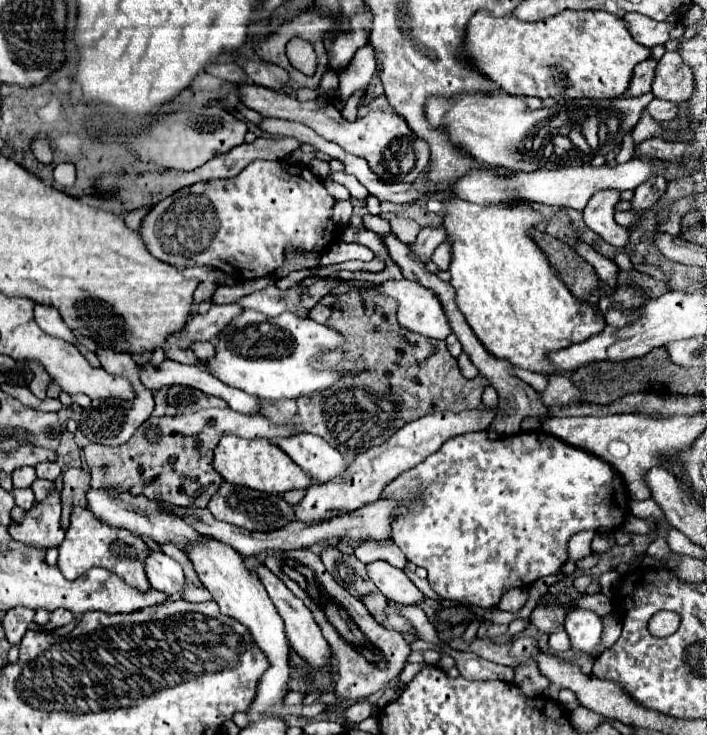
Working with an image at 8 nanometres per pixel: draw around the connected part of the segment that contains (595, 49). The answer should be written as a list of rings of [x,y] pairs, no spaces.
[[[479,11],[471,17],[469,25],[467,25],[467,39],[465,39],[465,51],[469,53],[471,59],[475,59],[475,65],[489,77],[493,79],[505,93],[509,95],[533,95],[533,97],[541,97],[541,99],[555,99],[555,101],[569,101],[569,99],[581,99],[581,97],[591,97],[591,99],[613,99],[613,97],[621,97],[629,85],[629,79],[631,79],[631,73],[633,73],[633,67],[647,59],[649,57],[649,49],[635,43],[631,33],[629,33],[629,27],[625,23],[623,17],[615,17],[607,11],[567,11],[567,13],[557,13],[555,17],[549,17],[549,19],[543,19],[543,21],[519,21],[517,17],[513,15],[507,15],[507,17],[493,17],[491,13],[487,11]]]

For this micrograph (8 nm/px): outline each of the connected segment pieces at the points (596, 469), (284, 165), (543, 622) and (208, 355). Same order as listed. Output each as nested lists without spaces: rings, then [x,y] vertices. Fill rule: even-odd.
[[[523,431],[505,439],[489,439],[487,433],[467,433],[463,437],[455,437],[451,441],[447,441],[443,445],[443,449],[439,449],[437,453],[433,453],[431,457],[427,457],[427,461],[419,463],[415,469],[409,469],[407,473],[399,475],[395,481],[391,481],[391,485],[387,485],[387,489],[383,491],[383,497],[393,497],[395,501],[399,501],[401,509],[399,509],[399,517],[393,521],[393,533],[391,539],[395,541],[395,545],[407,555],[407,559],[411,563],[415,563],[417,567],[425,567],[429,571],[429,585],[431,589],[447,601],[459,601],[459,603],[471,603],[477,607],[495,607],[501,599],[501,595],[507,589],[513,587],[529,587],[533,581],[553,575],[561,569],[561,565],[567,561],[567,541],[573,533],[579,531],[599,531],[599,533],[607,533],[611,529],[619,529],[623,525],[623,521],[629,515],[629,493],[627,487],[623,485],[623,479],[619,477],[619,473],[615,473],[615,469],[611,469],[611,465],[607,465],[607,461],[589,455],[583,449],[575,449],[563,441],[559,441],[557,437],[551,437],[543,431]],[[411,489],[425,489],[425,497],[421,503],[413,503],[411,499]]]
[[[253,161],[237,177],[211,179],[179,189],[165,197],[145,215],[141,223],[141,237],[153,257],[175,267],[207,265],[217,267],[235,281],[257,279],[273,273],[287,259],[287,251],[317,251],[329,249],[327,237],[333,205],[337,201],[327,193],[323,181],[309,171],[309,167],[287,161]]]
[[[539,607],[539,609],[535,609],[535,611],[531,613],[531,623],[533,623],[539,631],[551,635],[551,633],[555,633],[557,629],[563,627],[563,623],[565,623],[565,613],[563,613],[561,607]]]
[[[209,341],[195,343],[191,349],[197,353],[197,359],[199,359],[199,363],[201,363],[203,367],[205,367],[213,357],[215,357],[215,347],[213,347]]]

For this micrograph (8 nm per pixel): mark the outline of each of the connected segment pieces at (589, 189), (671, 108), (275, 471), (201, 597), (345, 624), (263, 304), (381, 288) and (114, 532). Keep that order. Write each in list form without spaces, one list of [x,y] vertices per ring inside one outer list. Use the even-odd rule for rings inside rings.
[[[637,157],[613,167],[601,165],[601,167],[589,167],[589,165],[567,165],[559,169],[537,169],[529,173],[515,173],[515,177],[501,177],[497,173],[487,173],[487,171],[471,171],[465,175],[457,187],[455,193],[471,203],[487,205],[487,203],[511,203],[511,201],[527,201],[527,203],[545,203],[545,205],[559,205],[559,207],[569,207],[569,209],[585,209],[587,201],[593,197],[593,193],[601,189],[635,189],[643,181],[651,177],[651,165],[639,161]]]
[[[655,97],[655,99],[645,107],[645,113],[649,113],[655,121],[669,121],[669,119],[673,119],[673,117],[677,115],[677,105]]]
[[[225,435],[215,447],[213,467],[229,483],[245,485],[245,487],[265,491],[265,493],[275,493],[275,495],[281,495],[293,489],[309,489],[313,483],[311,477],[307,477],[307,473],[303,473],[303,469],[299,469],[299,465],[295,465],[295,461],[287,457],[287,453],[283,453],[283,449],[279,449],[273,441],[263,437],[249,441],[235,435]]]
[[[187,581],[187,591],[185,593],[187,593],[185,595],[187,601],[207,601],[207,599],[211,599],[211,593],[207,593],[207,589],[199,589],[191,581]]]
[[[295,549],[295,551],[285,551],[267,557],[265,565],[313,613],[317,625],[323,631],[323,637],[327,639],[333,651],[333,659],[337,667],[335,693],[343,701],[365,699],[397,681],[407,661],[407,643],[403,635],[377,625],[377,621],[369,615],[365,605],[359,599],[351,597],[341,585],[335,583],[335,579],[327,573],[325,565],[321,563],[319,555],[315,555],[309,549]]]
[[[295,283],[289,289],[279,289],[277,285],[269,285],[261,291],[255,291],[237,303],[241,303],[245,309],[259,311],[267,317],[277,317],[283,311],[291,311],[297,317],[309,317],[311,309],[303,307],[303,295],[309,287],[303,283]]]
[[[389,279],[381,285],[371,285],[363,289],[397,301],[397,321],[409,331],[433,339],[445,339],[451,333],[439,299],[433,291],[425,289],[417,281]]]
[[[75,507],[71,513],[71,525],[65,533],[65,541],[59,545],[57,567],[67,579],[77,579],[91,567],[103,567],[111,573],[117,573],[133,589],[139,589],[141,593],[145,593],[151,587],[143,569],[143,559],[147,557],[147,553],[151,553],[151,549],[141,537],[125,529],[109,527],[107,523],[95,519],[87,507]]]

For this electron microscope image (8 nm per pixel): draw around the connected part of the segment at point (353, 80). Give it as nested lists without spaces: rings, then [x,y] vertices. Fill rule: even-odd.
[[[369,45],[361,47],[355,53],[351,65],[343,73],[339,73],[341,99],[337,99],[339,103],[333,103],[339,111],[343,110],[343,105],[349,95],[353,95],[359,89],[367,89],[367,85],[375,73],[375,67],[377,67],[377,61],[375,61],[373,49]]]

